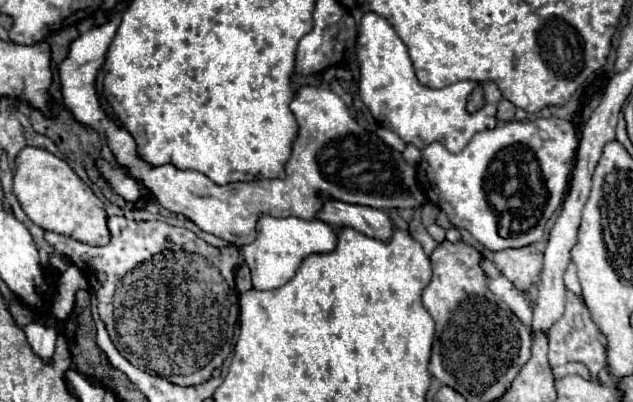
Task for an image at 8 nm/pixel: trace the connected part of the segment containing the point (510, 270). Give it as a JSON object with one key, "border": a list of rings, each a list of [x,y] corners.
{"border":[[[464,229],[460,230],[461,238],[474,246],[484,259],[491,259],[495,267],[505,275],[519,291],[529,291],[533,281],[539,277],[543,267],[543,253],[537,251],[535,245],[521,247],[521,249],[505,249],[505,251],[487,251],[471,234]]]}

